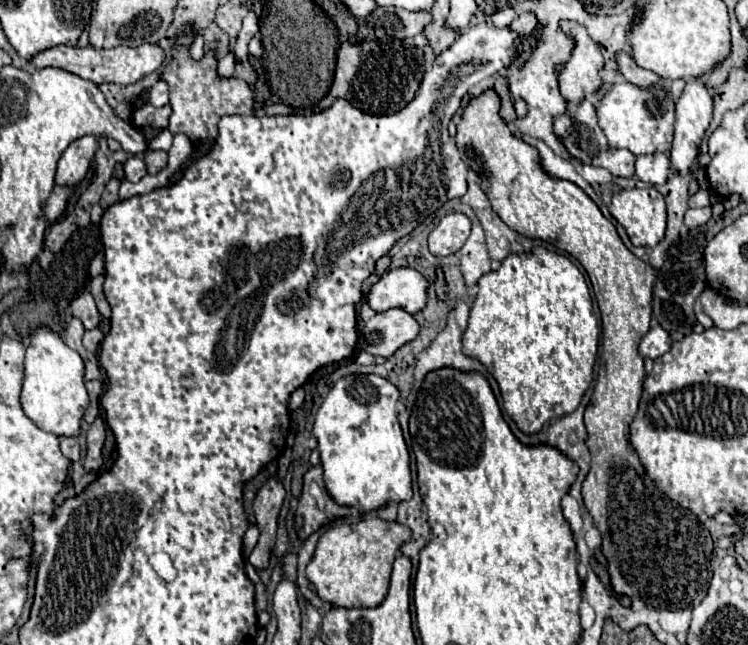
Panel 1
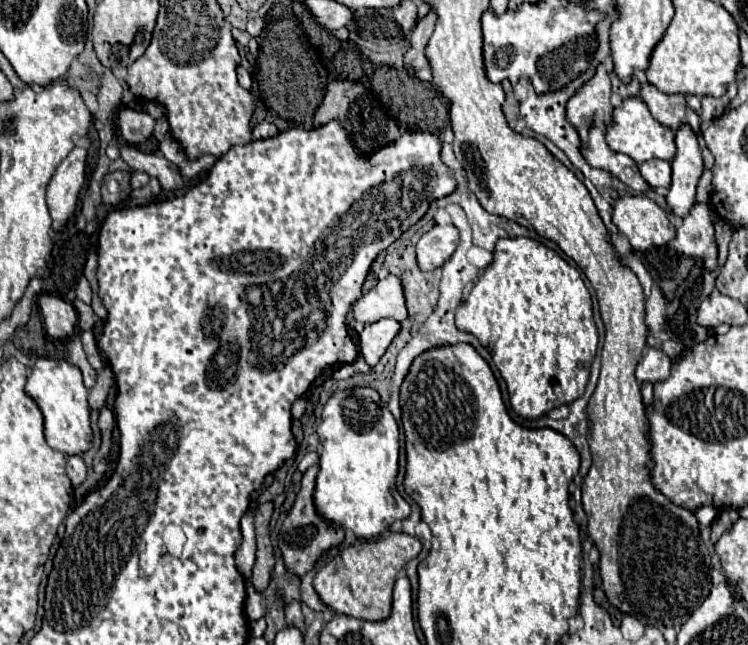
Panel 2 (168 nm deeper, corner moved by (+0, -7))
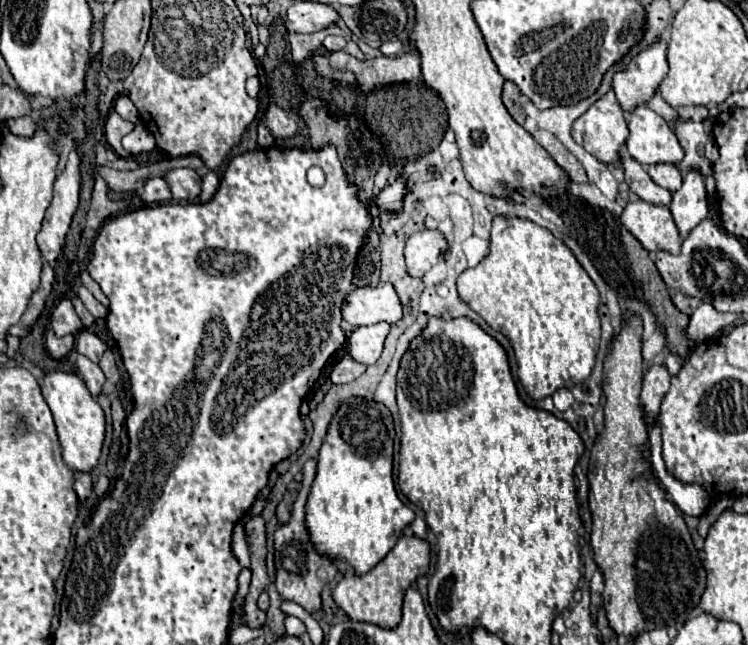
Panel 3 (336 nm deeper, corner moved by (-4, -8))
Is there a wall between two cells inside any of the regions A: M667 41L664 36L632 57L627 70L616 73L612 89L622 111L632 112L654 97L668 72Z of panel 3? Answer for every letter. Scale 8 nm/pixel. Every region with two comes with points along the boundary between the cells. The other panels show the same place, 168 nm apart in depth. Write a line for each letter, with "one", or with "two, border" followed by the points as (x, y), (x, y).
A: one

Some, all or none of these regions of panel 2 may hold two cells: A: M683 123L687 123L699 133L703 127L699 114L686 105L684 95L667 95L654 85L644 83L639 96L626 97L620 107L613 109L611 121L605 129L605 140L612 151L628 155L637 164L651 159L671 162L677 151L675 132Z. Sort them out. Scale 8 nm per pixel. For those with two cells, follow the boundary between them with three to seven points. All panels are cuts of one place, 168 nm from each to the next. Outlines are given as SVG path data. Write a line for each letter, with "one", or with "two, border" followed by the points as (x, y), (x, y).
A: two, border (639, 96), (649, 112), (659, 122), (675, 131)

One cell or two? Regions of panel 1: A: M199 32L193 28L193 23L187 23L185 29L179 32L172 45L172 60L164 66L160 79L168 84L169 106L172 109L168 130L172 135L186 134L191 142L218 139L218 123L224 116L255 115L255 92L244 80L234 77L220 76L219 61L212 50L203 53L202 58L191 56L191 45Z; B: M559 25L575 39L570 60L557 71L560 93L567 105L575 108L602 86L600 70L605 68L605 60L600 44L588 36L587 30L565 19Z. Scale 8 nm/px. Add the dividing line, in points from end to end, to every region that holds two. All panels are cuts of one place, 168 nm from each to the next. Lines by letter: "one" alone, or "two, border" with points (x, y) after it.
A: one
B: one

